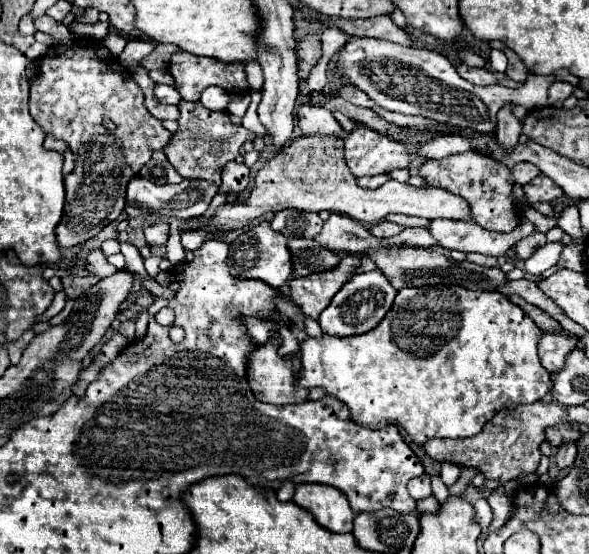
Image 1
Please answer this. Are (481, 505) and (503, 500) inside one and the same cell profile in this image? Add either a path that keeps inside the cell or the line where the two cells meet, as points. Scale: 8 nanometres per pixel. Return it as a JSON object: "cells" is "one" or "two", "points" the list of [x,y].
{"cells":"two","points":[[486,499],[487,503],[489,503],[490,508],[492,509],[492,522],[490,526],[491,530]]}

